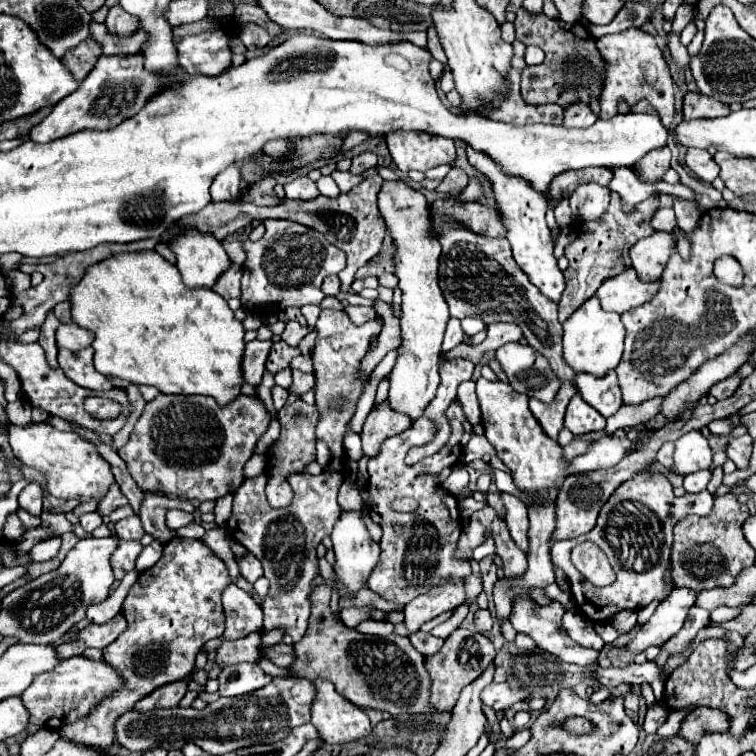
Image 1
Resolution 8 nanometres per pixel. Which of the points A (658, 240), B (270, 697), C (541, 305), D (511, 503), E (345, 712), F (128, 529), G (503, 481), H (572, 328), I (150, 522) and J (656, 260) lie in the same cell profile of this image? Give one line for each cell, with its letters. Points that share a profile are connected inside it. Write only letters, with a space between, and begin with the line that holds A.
A J
B
C
D
E
F
G
H
I

